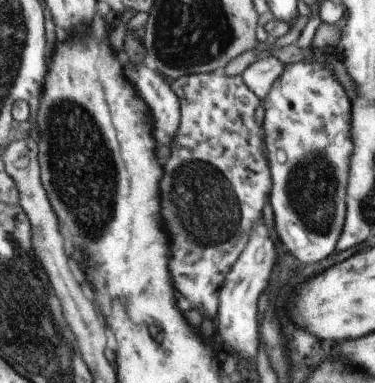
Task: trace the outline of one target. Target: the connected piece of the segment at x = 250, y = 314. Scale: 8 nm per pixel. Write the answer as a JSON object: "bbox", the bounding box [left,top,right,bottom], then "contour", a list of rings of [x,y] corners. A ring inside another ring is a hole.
{"bbox":[219,220,278,358],"contour":[[[261,220],[260,224],[253,230],[252,238],[245,247],[239,258],[229,271],[225,284],[221,289],[221,310],[219,310],[219,332],[231,352],[245,354],[245,358],[255,358],[259,352],[259,322],[257,322],[257,304],[261,300],[270,279],[278,264],[277,246],[271,238],[267,222]]]}

